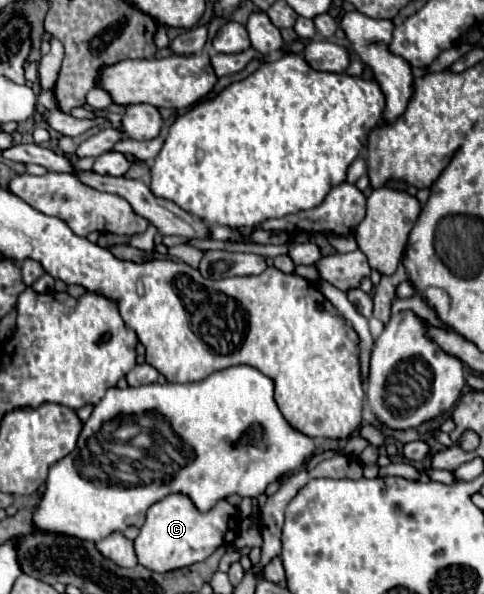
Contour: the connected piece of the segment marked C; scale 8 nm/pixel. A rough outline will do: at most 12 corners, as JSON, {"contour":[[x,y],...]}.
{"contour":[[175,493],[133,541],[155,573],[207,559],[237,537],[239,509],[201,513]]}

